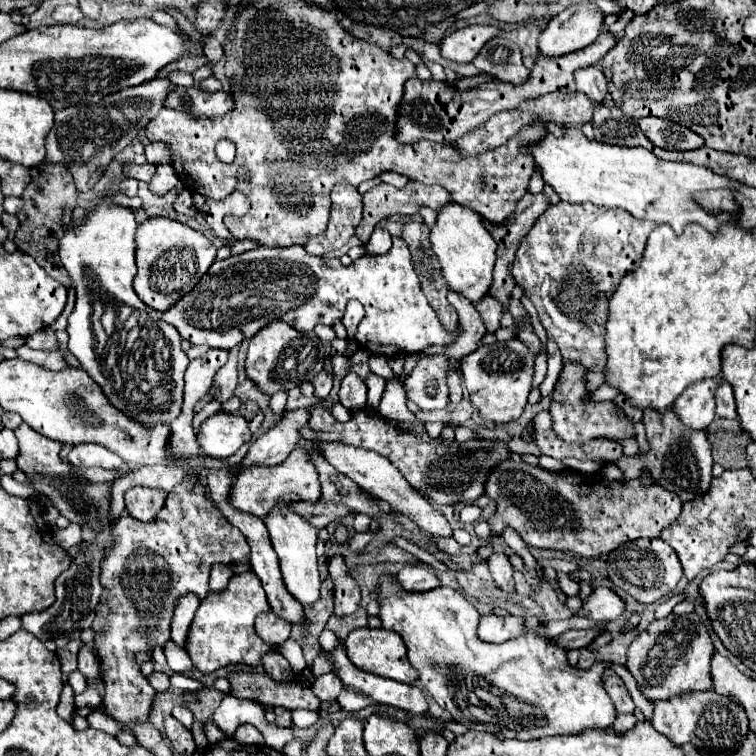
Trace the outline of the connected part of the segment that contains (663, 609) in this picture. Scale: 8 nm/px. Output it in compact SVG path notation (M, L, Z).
M677 594L677 596L671 596L669 600L661 602L661 604L657 606L657 610L655 610L655 620L661 620L661 618L667 618L667 616L671 614L673 606L675 606L677 602L681 602L681 600L683 600L683 596L681 596L681 594Z

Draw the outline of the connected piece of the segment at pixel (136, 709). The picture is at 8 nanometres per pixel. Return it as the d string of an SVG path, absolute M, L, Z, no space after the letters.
M189 476L169 492L157 516L159 522L149 524L121 516L111 526L113 546L107 548L101 562L103 594L97 606L101 626L95 630L93 648L105 686L105 714L129 734L133 734L129 726L149 722L155 690L141 674L141 666L151 662L153 648L167 644L169 624L179 598L193 592L203 600L209 594L209 570L213 564L235 564L249 556L247 538L219 512L217 504L209 498L207 486Z

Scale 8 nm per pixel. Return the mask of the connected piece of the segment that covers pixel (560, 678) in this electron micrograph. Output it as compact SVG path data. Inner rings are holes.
M381 578L379 606L383 628L393 630L403 638L407 658L419 672L419 682L455 722L469 726L469 730L501 734L503 738L535 740L543 736L577 734L583 728L607 728L615 722L613 702L601 686L601 664L593 664L589 670L573 670L565 660L565 650L551 646L549 640L541 640L537 634L513 638L505 644L487 644L479 640L477 626L481 614L459 590L439 586L423 594L403 594L397 584Z

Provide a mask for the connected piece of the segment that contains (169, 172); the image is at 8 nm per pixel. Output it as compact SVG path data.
M159 164L153 180L149 182L149 186L151 186L151 192L155 192L157 196L163 196L167 190L171 190L177 184L177 180L179 178L177 178L171 164Z

